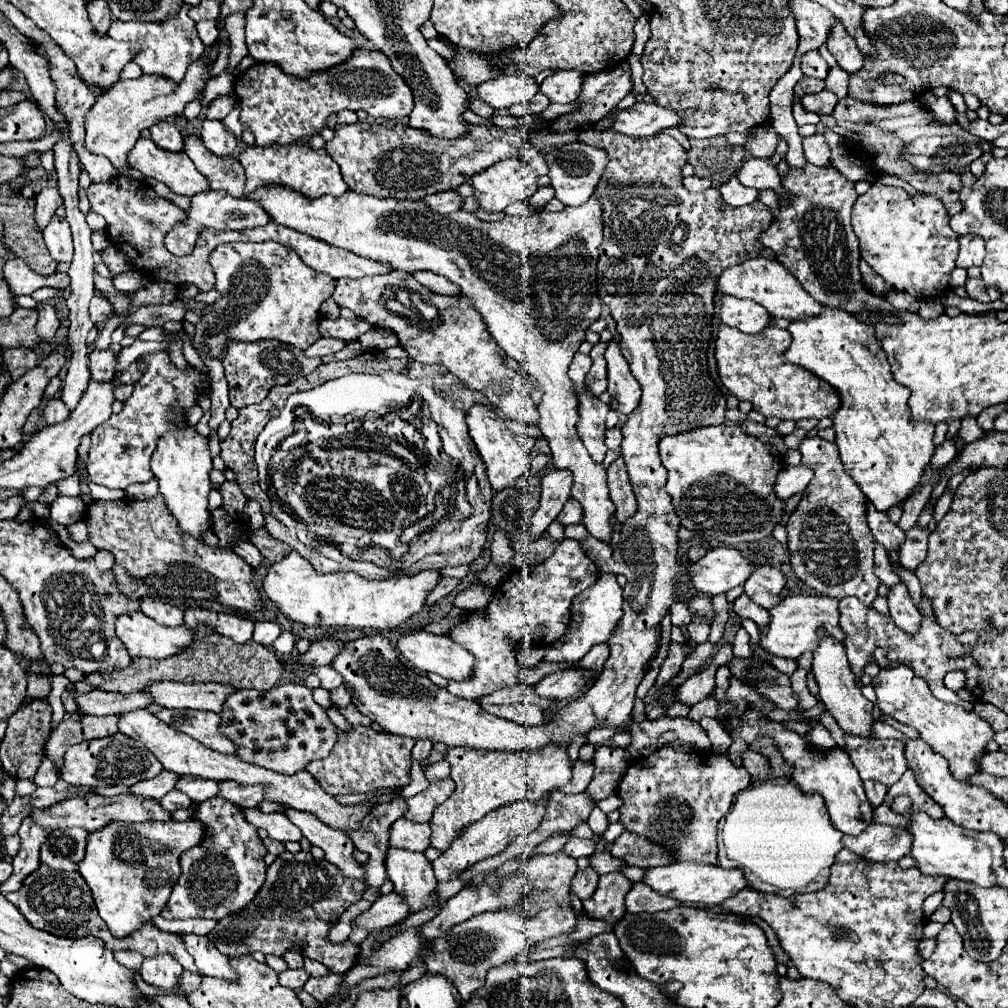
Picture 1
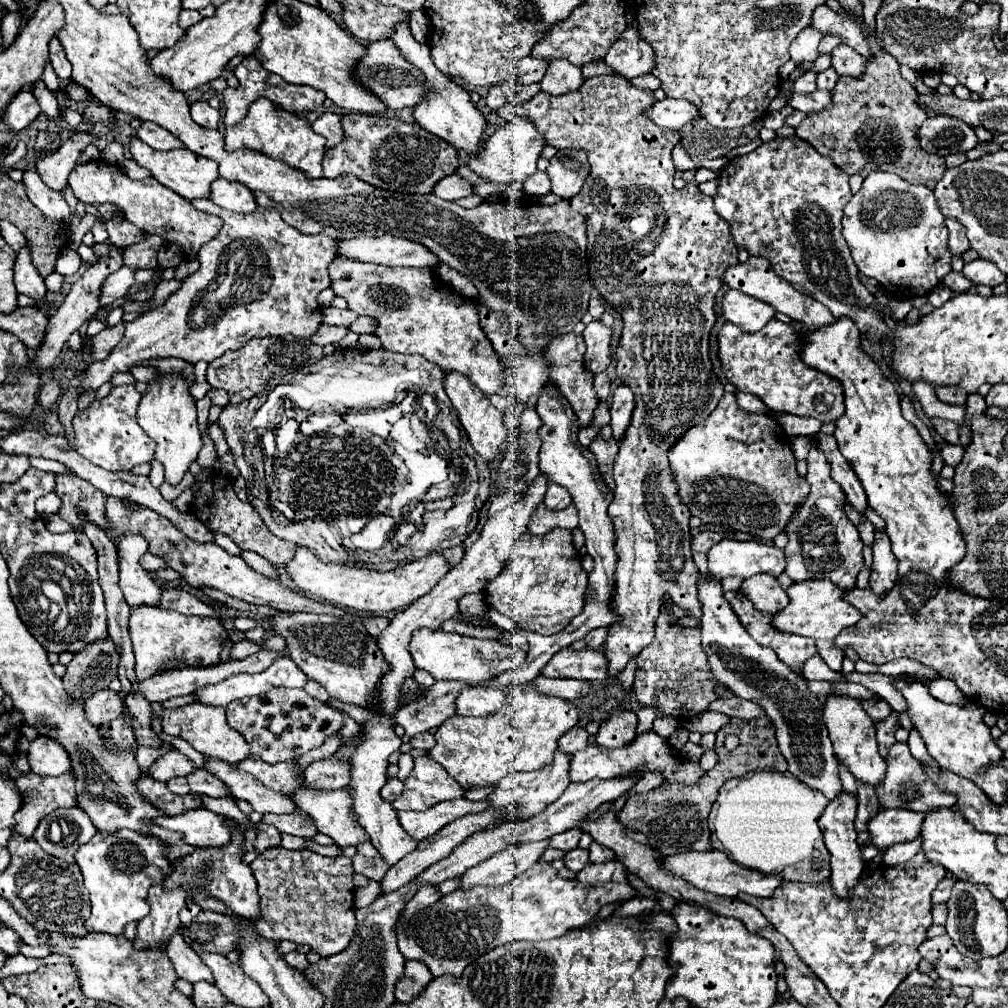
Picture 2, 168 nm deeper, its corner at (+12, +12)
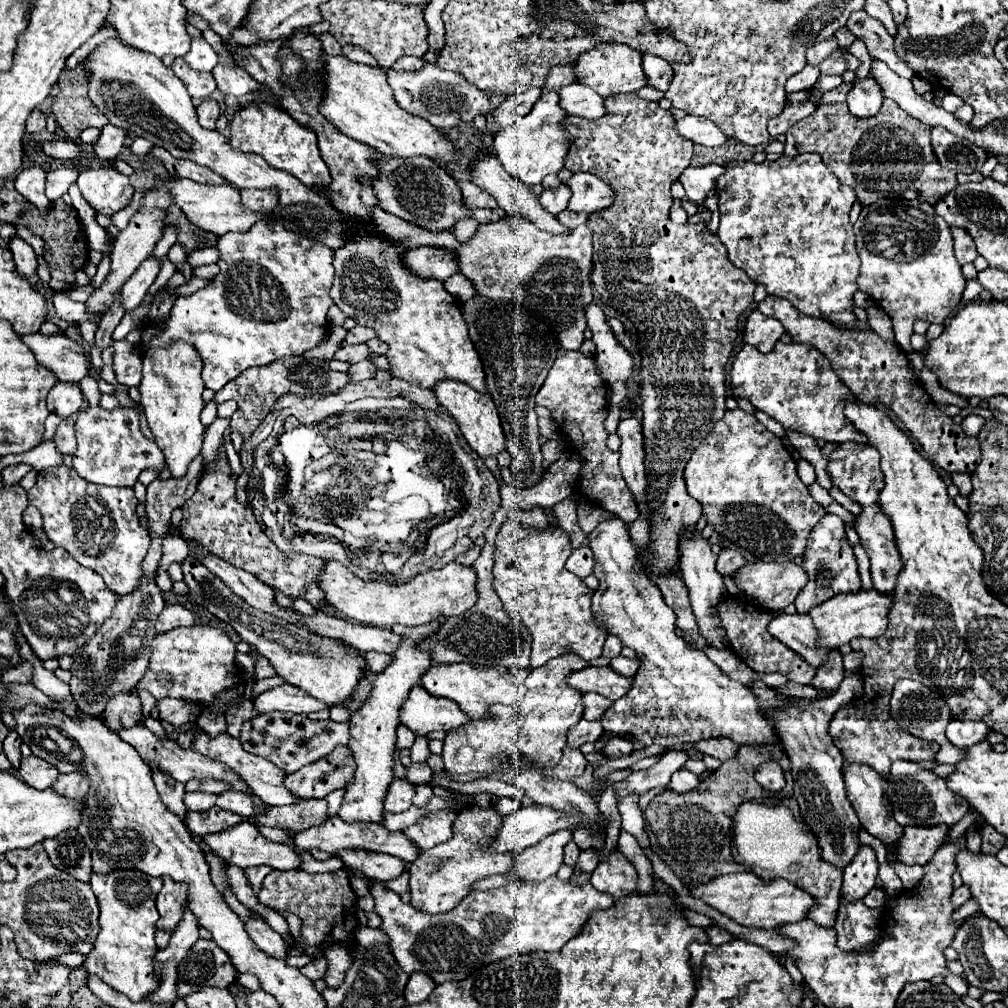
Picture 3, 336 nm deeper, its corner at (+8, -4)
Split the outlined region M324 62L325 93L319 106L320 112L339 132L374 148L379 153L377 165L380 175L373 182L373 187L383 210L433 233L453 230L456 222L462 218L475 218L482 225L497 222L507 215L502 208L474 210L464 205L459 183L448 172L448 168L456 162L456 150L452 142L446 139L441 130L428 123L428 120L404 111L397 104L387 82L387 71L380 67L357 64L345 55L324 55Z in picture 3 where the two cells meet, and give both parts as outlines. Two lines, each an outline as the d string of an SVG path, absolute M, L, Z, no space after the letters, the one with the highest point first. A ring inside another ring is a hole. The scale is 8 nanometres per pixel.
M324 55L325 71L325 93L322 103L319 106L321 114L328 119L339 132L346 136L362 142L368 147L374 148L379 155L399 158L415 158L416 156L425 156L429 160L439 164L443 170L456 162L456 150L452 142L446 139L441 130L435 128L428 120L404 111L394 99L393 92L387 82L387 71L380 67L373 68L364 64L357 64L349 60L345 55Z
M379 155L377 165L380 175L373 182L373 187L381 208L405 222L428 229L430 232L453 230L456 222L462 218L475 218L482 225L497 222L497 220L507 215L507 212L502 208L496 208L496 210L467 208L464 205L459 183L454 180L453 176L449 175L448 171L443 170L439 164L425 158L425 156L388 158Z

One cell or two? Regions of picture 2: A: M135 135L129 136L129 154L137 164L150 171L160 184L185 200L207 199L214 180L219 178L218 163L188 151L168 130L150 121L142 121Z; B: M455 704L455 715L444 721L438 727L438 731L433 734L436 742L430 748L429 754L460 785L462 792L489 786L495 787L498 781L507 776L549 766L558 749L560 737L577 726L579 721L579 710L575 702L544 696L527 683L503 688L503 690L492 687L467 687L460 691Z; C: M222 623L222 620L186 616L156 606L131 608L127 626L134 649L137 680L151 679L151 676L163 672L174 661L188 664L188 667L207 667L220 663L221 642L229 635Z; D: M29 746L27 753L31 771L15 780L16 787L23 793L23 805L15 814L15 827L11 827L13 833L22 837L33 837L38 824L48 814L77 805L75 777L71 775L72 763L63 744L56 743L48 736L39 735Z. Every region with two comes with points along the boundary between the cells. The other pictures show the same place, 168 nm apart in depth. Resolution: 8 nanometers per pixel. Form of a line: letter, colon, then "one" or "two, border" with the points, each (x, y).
A: two, border (135, 135), (155, 149), (166, 150), (185, 147)
B: two, border (504, 690), (506, 703), (497, 711), (479, 716), (455, 715)
C: one
D: two, border (30, 771), (40, 775), (70, 773)

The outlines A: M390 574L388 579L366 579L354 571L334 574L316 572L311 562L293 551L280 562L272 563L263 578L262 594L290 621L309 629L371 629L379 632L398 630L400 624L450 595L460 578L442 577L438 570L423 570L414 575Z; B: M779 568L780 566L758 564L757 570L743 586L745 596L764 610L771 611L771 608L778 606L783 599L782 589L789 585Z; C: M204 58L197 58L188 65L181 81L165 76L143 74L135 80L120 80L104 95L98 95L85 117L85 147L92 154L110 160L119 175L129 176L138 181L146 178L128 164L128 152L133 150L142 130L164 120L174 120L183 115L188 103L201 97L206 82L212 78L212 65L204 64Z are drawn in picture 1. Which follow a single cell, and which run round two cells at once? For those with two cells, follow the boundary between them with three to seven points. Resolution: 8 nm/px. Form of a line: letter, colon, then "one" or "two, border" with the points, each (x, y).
A: two, border (443, 577), (425, 599), (425, 607)
B: one
C: one

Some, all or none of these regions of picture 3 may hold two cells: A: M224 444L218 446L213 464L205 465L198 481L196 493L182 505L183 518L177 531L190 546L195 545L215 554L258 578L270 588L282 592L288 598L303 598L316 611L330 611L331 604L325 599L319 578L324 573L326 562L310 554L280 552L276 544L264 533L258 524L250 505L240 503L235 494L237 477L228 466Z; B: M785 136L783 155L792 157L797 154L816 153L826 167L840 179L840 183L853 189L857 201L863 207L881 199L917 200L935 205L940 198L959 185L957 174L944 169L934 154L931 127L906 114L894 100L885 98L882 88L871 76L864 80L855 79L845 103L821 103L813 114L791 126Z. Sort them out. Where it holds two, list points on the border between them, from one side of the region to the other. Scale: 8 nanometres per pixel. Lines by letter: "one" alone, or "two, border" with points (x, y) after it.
A: one
B: two, border (885, 98), (879, 109), (870, 117), (857, 117), (853, 115), (847, 109), (845, 102)

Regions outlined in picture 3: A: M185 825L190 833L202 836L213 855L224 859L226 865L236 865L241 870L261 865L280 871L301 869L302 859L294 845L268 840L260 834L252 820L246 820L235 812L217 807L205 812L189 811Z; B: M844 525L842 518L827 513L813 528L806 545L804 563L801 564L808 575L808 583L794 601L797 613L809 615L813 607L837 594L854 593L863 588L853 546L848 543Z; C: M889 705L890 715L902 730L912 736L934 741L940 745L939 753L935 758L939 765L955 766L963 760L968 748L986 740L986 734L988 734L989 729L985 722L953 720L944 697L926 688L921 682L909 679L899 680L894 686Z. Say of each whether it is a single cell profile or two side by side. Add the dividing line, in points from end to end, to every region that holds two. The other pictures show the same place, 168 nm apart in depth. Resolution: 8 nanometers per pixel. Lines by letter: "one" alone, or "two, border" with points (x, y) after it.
A: two, border (245, 819), (222, 831), (209, 833), (203, 837)
B: one
C: two, border (952, 720), (944, 729), (945, 737), (956, 747), (966, 749)

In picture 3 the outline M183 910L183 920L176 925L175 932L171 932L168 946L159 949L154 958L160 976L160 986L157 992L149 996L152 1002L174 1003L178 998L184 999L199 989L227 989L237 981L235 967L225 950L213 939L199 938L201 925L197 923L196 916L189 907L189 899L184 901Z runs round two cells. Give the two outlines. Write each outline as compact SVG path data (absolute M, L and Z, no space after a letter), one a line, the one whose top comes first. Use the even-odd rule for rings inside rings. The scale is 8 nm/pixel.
M189 899L184 901L183 910L183 920L176 925L175 932L171 932L168 946L159 949L154 958L154 964L160 976L160 986L157 992L153 992L149 996L152 1002L176 1002L178 964L199 939L201 925L197 923L196 916L193 915L192 909L189 907Z
M199 938L178 964L177 999L202 988L227 989L237 981L230 956L213 939Z

